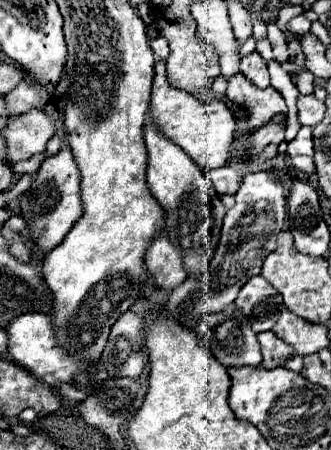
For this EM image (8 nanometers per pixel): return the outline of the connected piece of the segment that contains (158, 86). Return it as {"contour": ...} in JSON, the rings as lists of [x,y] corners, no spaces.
{"contour":[[[166,61],[155,63],[155,72],[150,97],[150,116],[156,120],[158,128],[176,144],[182,146],[182,150],[204,170],[210,168],[222,168],[228,166],[228,160],[232,156],[234,146],[234,132],[238,118],[234,112],[224,104],[224,100],[214,100],[210,104],[200,102],[186,90],[172,88],[166,82]]]}

